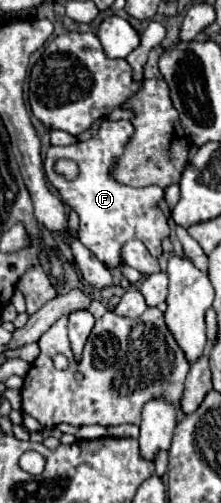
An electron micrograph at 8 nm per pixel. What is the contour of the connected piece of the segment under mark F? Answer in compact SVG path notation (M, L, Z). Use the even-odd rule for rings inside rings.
M104 117L98 127L98 133L92 135L88 141L76 141L66 147L50 147L44 161L48 181L58 189L60 197L80 217L78 239L108 267L118 267L122 263L120 249L128 239L140 239L150 253L162 253L160 243L170 233L166 217L158 209L158 201L164 197L164 189L158 185L130 187L118 183L110 173L110 167L118 163L132 135L134 125L130 121L112 121ZM62 157L72 159L80 167L80 175L74 181L68 181L54 169L54 163Z

